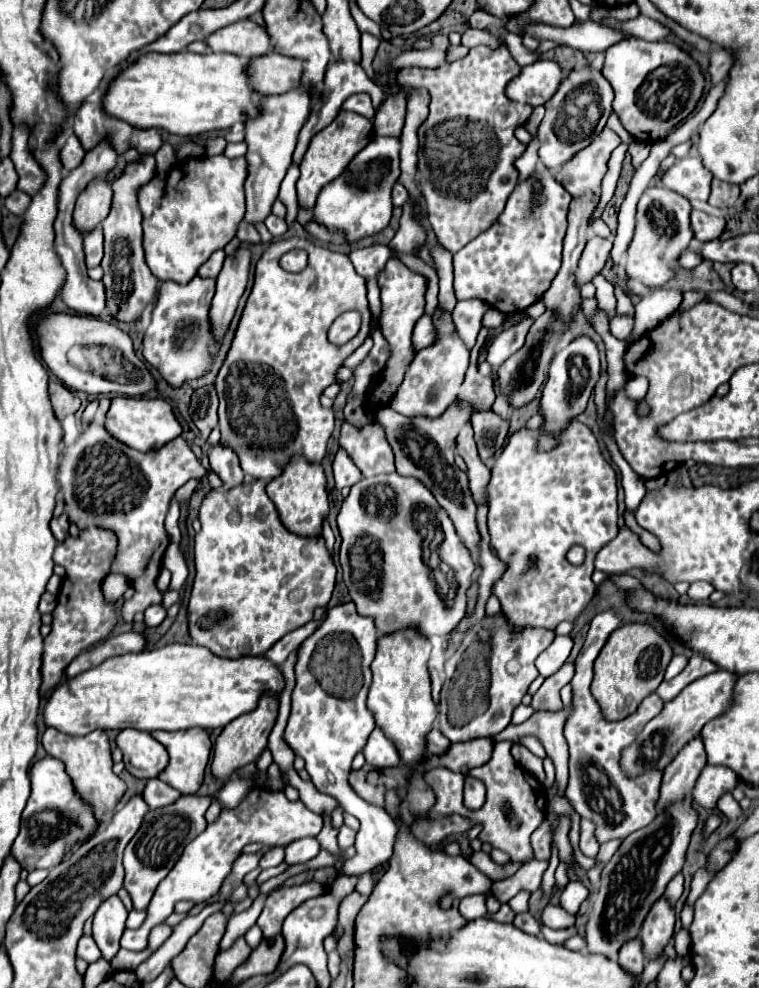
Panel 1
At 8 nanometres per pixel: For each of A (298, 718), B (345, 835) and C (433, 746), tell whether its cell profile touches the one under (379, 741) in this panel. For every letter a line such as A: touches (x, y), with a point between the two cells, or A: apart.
A: touches (368, 737)
B: apart
C: apart

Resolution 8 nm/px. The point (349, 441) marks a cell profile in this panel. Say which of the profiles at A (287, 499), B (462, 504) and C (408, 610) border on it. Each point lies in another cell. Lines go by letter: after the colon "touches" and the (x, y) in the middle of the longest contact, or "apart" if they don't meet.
A: apart
B: touches (387, 443)
C: touches (386, 473)

